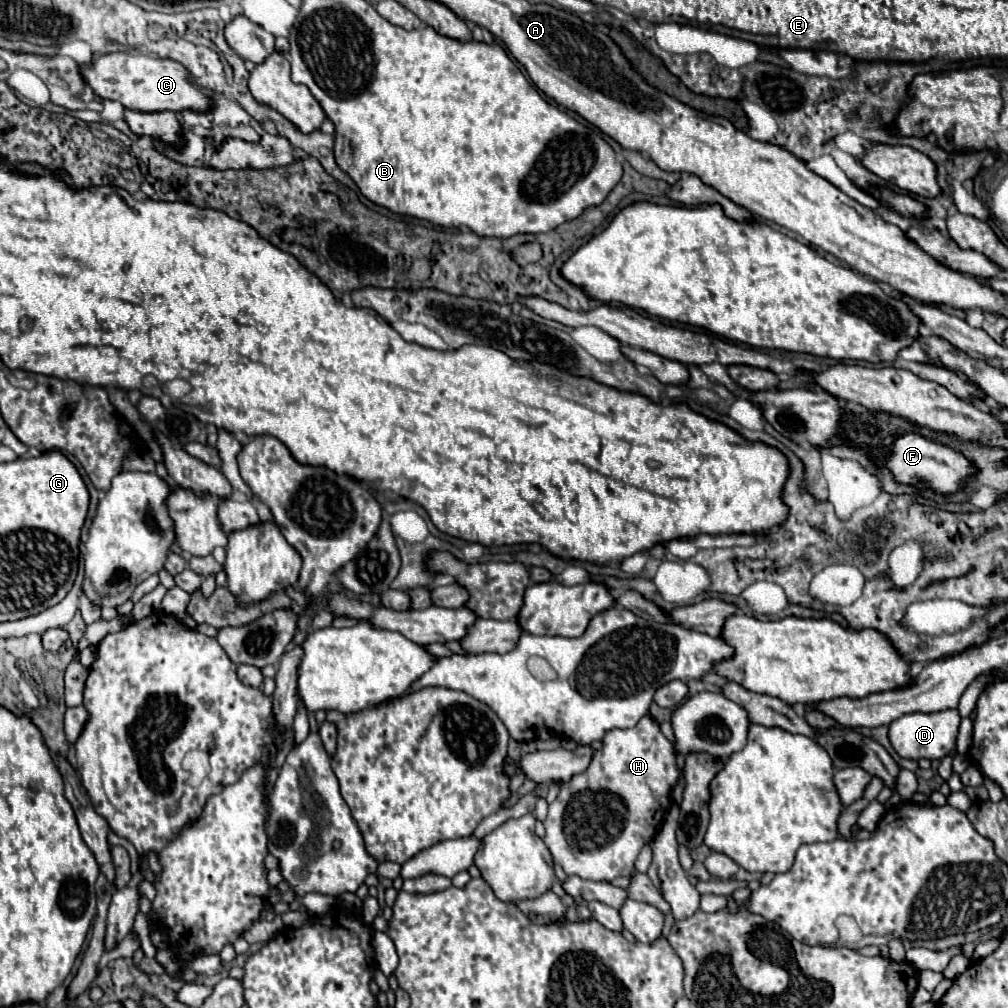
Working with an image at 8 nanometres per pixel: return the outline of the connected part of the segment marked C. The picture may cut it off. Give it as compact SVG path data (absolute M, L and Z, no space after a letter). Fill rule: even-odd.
M125 52L95 56L87 66L81 66L81 76L93 88L95 96L103 100L117 100L125 108L137 112L159 112L159 110L207 110L211 98L201 94L187 70L173 60L155 60L153 56L127 56Z

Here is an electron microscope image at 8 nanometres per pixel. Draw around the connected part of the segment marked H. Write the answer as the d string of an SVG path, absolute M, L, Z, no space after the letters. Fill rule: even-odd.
M651 716L641 718L635 728L607 732L603 748L595 752L589 768L569 782L563 782L557 800L549 804L549 814L543 824L549 836L547 848L553 852L555 862L561 864L565 874L585 880L615 880L631 874L639 850L653 840L657 828L665 820L671 806L671 792L677 786L679 776L681 772L677 768L673 744L661 734L659 724Z

